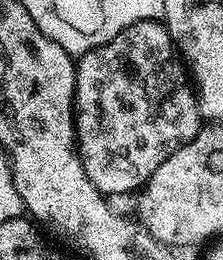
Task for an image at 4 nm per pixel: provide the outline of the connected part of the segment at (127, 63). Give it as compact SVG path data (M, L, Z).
M159 20L134 23L122 30L112 41L108 41L105 45L100 45L97 49L91 49L89 53L83 54L75 62L75 67L76 144L90 183L94 183L97 191L105 195L114 192L136 193L143 190L144 186L148 184L150 175L154 175L154 171L158 171L158 167L162 167L162 163L166 163L166 159L170 159L170 155L174 155L174 151L178 151L178 147L190 143L190 139L194 139L194 135L202 127L200 109L196 105L196 95L193 86L190 84L189 74L186 72L183 60L178 56L176 46L172 43L172 36L168 33L167 25L161 23Z

